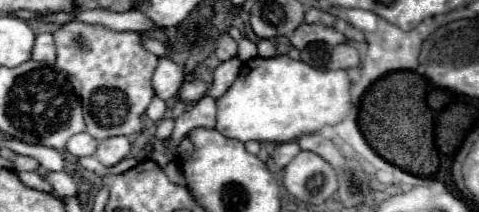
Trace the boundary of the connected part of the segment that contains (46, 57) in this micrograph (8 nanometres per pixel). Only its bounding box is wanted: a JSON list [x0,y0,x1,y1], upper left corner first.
[32,34,56,64]

